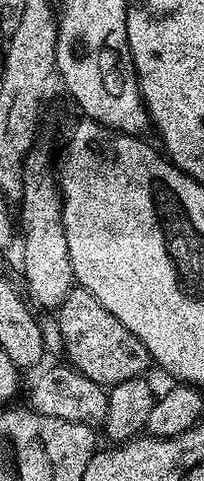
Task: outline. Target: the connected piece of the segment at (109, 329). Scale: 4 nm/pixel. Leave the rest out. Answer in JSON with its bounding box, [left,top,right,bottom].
[57,286,150,386]

